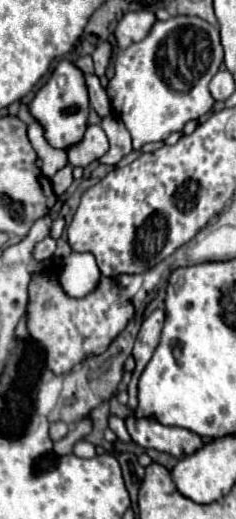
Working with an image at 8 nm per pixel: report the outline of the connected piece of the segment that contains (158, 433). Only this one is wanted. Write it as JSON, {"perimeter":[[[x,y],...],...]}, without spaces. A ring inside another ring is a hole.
{"perimeter":[[[134,415],[126,419],[126,427],[132,441],[144,449],[158,449],[174,457],[190,455],[202,449],[204,441],[196,433],[182,427],[166,427],[154,419],[136,419]]]}

